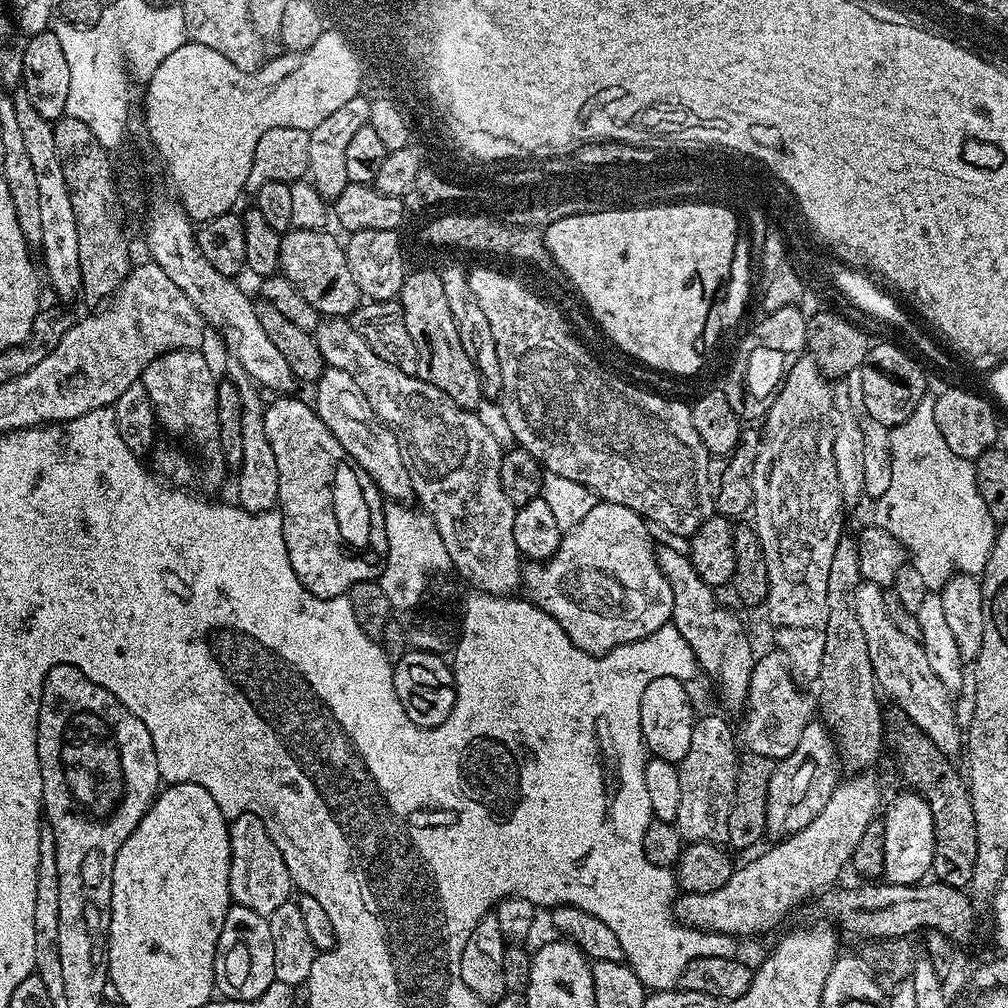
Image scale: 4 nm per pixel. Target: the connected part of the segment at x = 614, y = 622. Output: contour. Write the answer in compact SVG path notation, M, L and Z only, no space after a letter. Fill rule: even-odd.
M597 502L594 510L578 522L578 526L567 529L561 535L556 553L543 562L528 562L522 568L522 592L527 599L537 604L583 652L603 654L618 644L629 644L654 634L654 630L669 623L672 618L674 594L670 582L658 570L658 562L648 533L649 525L643 516L621 504Z

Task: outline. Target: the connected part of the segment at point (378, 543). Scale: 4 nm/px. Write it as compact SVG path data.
M280 394L273 400L276 401L272 405L269 403L264 409L264 421L266 422L266 438L270 438L270 447L274 449L274 458L278 462L278 494L280 495L278 508L284 518L284 537L286 538L286 550L290 558L290 566L294 566L294 574L298 574L302 586L306 590L310 590L310 594L320 596L324 600L343 596L349 588L358 582L376 580L380 571L384 569L384 555L386 554L385 497L382 495L379 486L370 478L370 474L366 474L366 470L362 470L362 466L353 462L346 454L346 450L342 450L338 438L334 438L334 434L330 434L326 422L322 422L322 418L316 413L315 407L309 401L307 404L306 401L299 400L296 394Z

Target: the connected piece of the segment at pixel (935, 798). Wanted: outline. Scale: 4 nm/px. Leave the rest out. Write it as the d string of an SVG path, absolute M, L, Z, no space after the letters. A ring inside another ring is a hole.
M896 714L886 728L886 744L900 759L900 768L911 787L924 797L934 818L934 854L931 875L941 884L967 889L974 874L978 838L974 831L974 806L970 802L965 777L951 764L949 757L934 746L926 733L907 716ZM892 724L892 725L891 725ZM936 875L936 876L935 876Z

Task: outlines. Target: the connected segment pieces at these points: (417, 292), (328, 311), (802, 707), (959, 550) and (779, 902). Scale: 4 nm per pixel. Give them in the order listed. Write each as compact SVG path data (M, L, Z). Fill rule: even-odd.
M420 268L417 272L409 271L404 277L398 303L404 315L406 330L410 330L418 354L415 375L421 380L430 382L430 386L438 386L438 390L442 390L442 394L446 394L446 398L450 398L460 408L475 409L482 400L480 371L476 369L476 361L470 358L470 354L462 350L462 338L458 338L458 326L454 314L450 314L450 305L446 303L446 294L442 290L442 278L439 271L431 272L428 268Z
M293 227L280 238L279 271L300 290L302 298L314 306L324 318L348 318L360 307L362 293L354 282L348 265L348 253L345 245L340 244L329 233L320 229L302 229Z
M771 651L752 665L748 697L742 709L744 721L740 728L738 724L738 740L747 751L762 754L777 762L797 749L802 730L814 720L814 700L796 689L798 681L784 659L784 653Z
M924 395L914 414L889 431L888 445L892 455L890 490L875 497L875 527L898 540L930 590L943 588L958 572L967 576L983 573L996 541L998 524L978 492L973 461L958 458L946 446L946 438L942 438L934 422L931 395Z
M852 774L849 780L841 779L830 800L823 807L818 818L805 829L792 836L776 842L769 852L761 854L757 860L748 860L744 865L733 867L730 882L719 890L710 890L710 894L677 895L674 901L674 915L679 923L690 928L701 928L704 932L723 932L725 936L741 938L766 932L774 927L791 908L796 908L807 896L815 897L837 883L843 868L847 869L852 862L852 855L862 838L866 826L877 819L876 807L880 804L880 788L872 774Z

